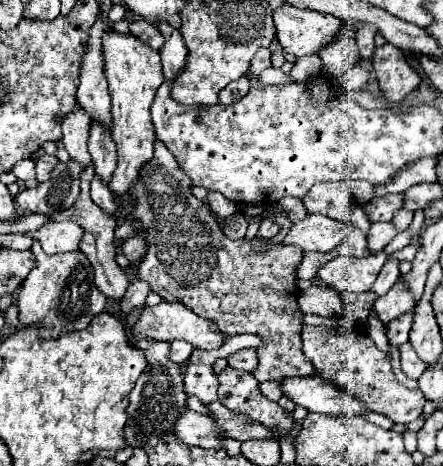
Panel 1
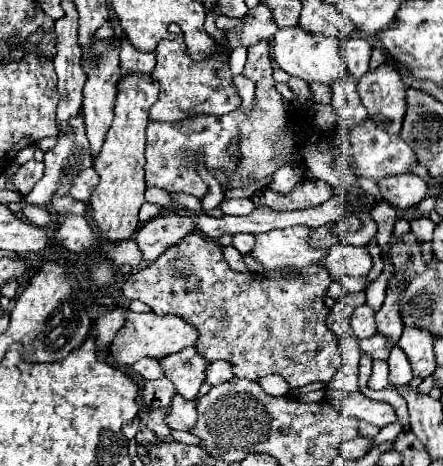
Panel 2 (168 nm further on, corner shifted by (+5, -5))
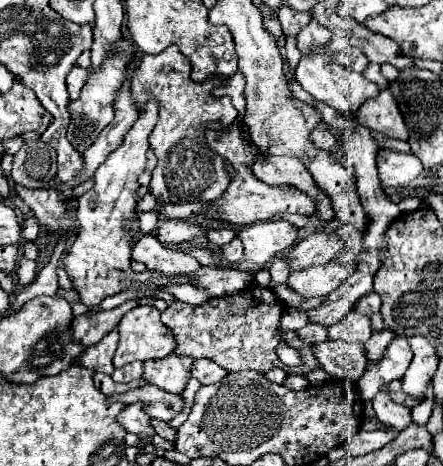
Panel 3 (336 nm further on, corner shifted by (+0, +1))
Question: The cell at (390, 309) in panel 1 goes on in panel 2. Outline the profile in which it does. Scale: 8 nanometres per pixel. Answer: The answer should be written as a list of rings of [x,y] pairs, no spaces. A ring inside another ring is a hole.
[[[367,304],[359,306],[359,308],[353,312],[349,326],[353,328],[353,332],[355,332],[357,338],[369,338],[369,336],[373,336],[373,334],[377,332],[375,310],[373,310],[371,306],[367,306]]]

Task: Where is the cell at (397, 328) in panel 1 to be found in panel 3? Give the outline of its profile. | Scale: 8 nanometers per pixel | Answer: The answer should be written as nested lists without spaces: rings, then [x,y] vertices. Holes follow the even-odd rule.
[[[326,340],[312,346],[312,352],[320,364],[332,378],[358,380],[366,370],[364,346],[342,342],[342,340]]]

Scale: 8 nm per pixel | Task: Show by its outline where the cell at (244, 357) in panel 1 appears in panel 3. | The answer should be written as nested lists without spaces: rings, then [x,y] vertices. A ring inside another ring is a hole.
[[[202,358],[202,360],[194,360],[190,376],[202,384],[216,384],[226,376],[226,370],[218,368],[218,364],[214,364],[212,360]]]

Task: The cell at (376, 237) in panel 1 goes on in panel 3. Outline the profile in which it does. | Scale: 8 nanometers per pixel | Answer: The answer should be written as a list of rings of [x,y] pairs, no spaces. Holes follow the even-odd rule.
[[[328,262],[318,268],[308,268],[306,272],[290,272],[286,284],[302,298],[320,298],[338,288],[352,272],[354,270],[350,266]]]

